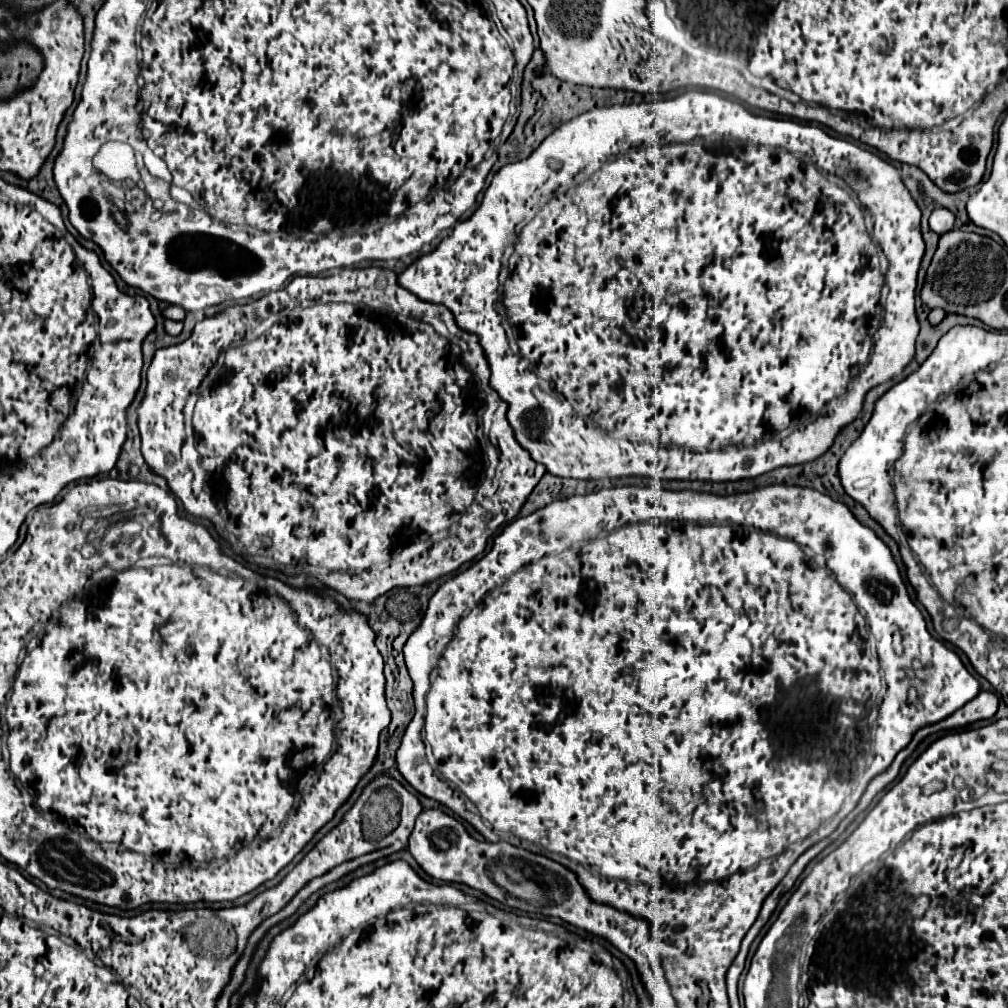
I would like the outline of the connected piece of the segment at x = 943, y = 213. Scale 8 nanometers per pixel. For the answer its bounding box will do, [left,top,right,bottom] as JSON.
[928,208,954,234]

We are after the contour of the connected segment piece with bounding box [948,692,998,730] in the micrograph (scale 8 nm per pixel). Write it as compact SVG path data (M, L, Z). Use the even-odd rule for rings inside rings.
M980 692L974 700L964 704L960 710L956 710L952 716L948 716L948 730L950 728L962 728L978 720L988 720L998 710L998 698L992 692Z

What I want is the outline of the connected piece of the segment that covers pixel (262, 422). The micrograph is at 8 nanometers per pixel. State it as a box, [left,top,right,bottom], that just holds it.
[138,266,546,602]

